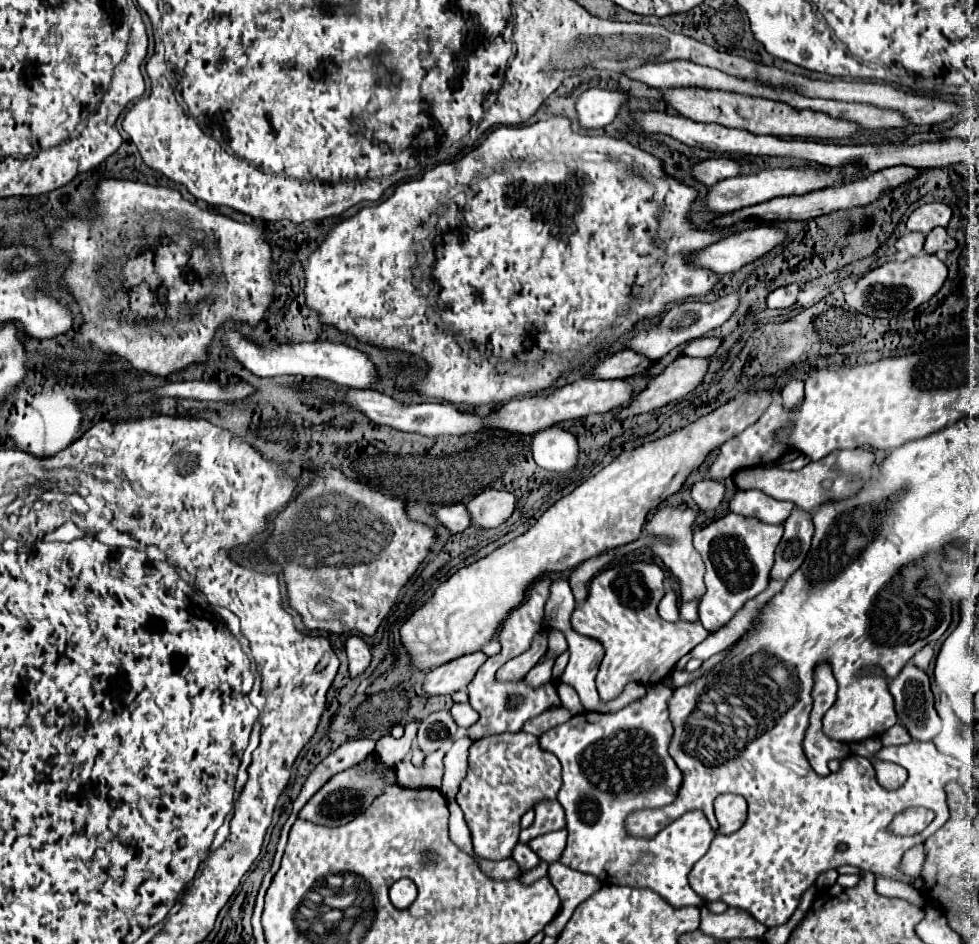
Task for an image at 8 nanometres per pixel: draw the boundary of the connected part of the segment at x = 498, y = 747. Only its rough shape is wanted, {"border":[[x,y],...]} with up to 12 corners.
{"border":[[527,732],[469,748],[457,804],[473,850],[505,860],[561,762]]}

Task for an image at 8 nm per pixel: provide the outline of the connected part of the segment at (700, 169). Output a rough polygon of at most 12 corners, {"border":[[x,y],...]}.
{"border":[[725,156],[693,164],[689,176],[705,186],[739,174]]}

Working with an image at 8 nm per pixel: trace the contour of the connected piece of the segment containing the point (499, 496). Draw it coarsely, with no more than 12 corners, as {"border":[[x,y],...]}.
{"border":[[485,490],[467,504],[471,526],[483,530],[513,514],[515,496]]}

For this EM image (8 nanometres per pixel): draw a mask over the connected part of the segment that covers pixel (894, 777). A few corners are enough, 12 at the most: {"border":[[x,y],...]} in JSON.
{"border":[[873,760],[877,782],[897,790],[907,772],[893,762]]}

